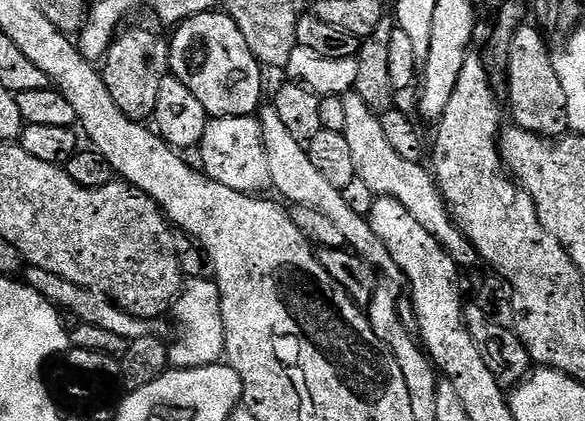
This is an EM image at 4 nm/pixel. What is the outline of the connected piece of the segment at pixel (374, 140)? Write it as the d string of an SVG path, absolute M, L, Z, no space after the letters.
M355 91L343 94L344 106L346 107L346 127L343 135L350 146L351 158L354 159L355 178L366 183L370 191L376 197L393 197L402 203L434 239L440 241L441 247L453 259L457 265L467 267L467 265L477 264L476 248L470 243L470 239L460 230L456 224L456 218L452 216L448 202L440 194L440 188L436 185L436 179L431 172L421 163L410 163L410 159L402 159L394 147L390 147L390 142L386 140L386 135L382 131L378 113L371 109Z

